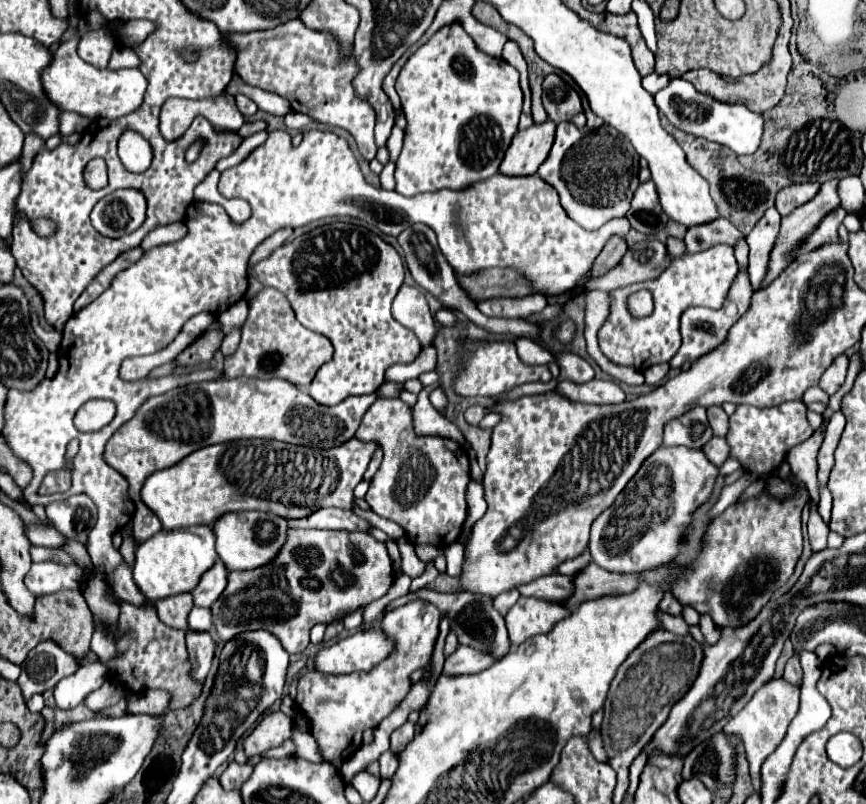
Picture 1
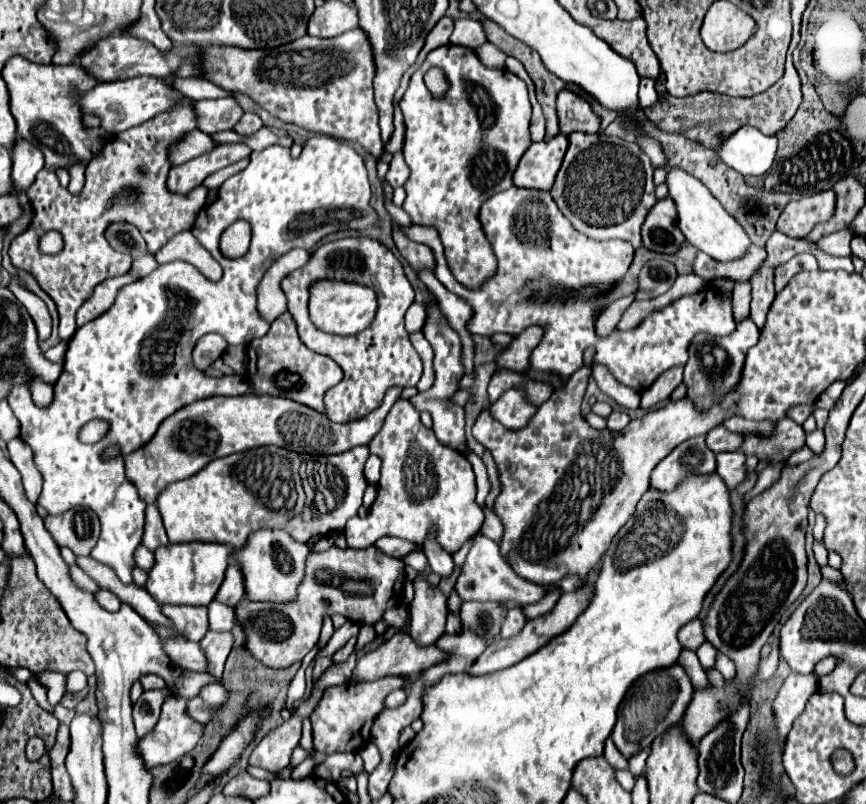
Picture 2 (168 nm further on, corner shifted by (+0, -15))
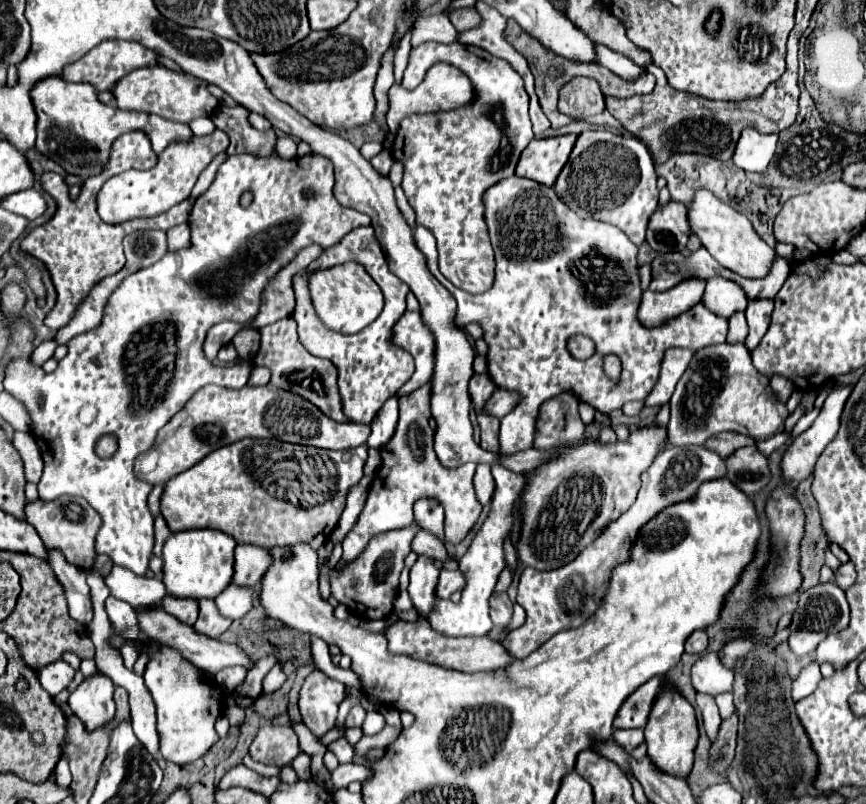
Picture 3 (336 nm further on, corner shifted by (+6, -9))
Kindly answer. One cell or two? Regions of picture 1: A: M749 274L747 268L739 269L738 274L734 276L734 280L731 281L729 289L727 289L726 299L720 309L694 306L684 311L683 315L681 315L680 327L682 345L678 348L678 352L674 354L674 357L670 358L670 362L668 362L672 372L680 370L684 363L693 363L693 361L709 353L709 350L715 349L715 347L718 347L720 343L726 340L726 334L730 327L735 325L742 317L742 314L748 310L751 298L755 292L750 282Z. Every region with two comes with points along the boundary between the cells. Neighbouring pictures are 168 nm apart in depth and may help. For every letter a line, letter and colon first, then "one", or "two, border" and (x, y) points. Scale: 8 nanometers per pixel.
A: one

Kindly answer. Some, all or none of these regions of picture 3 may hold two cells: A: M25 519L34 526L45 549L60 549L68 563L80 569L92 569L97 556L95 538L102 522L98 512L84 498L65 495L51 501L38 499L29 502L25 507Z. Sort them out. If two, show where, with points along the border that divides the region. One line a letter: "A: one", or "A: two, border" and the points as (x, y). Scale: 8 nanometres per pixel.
A: one

